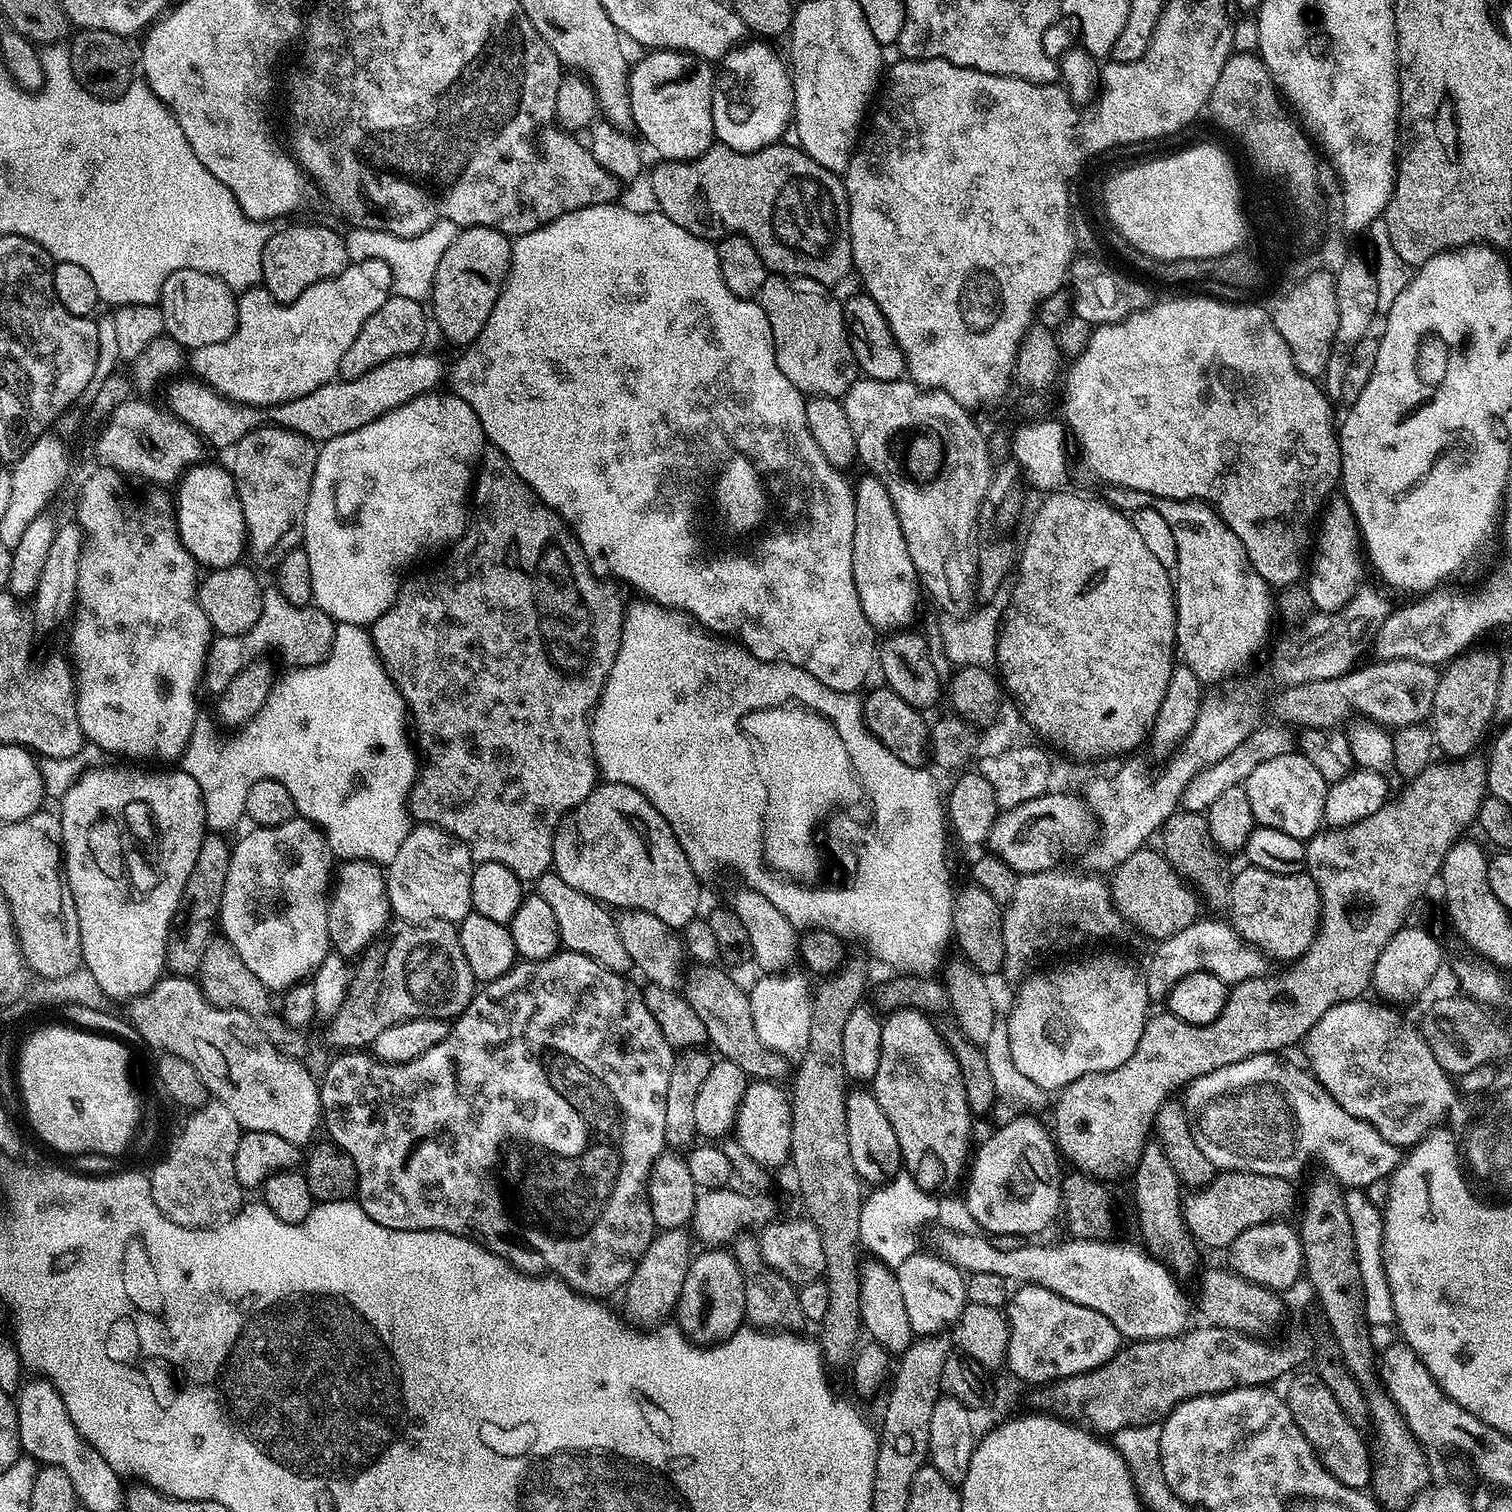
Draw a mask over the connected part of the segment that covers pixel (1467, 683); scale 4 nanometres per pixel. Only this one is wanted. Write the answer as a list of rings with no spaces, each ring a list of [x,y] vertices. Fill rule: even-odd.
[[[1472,654],[1463,655],[1461,658],[1457,658],[1447,665],[1447,668],[1441,673],[1440,681],[1438,682],[1438,690],[1434,692],[1434,702],[1432,703],[1432,715],[1430,717],[1430,727],[1434,738],[1436,739],[1437,749],[1442,753],[1445,752],[1446,755],[1450,756],[1448,758],[1463,758],[1466,756],[1473,755],[1477,751],[1476,748],[1480,744],[1480,739],[1484,736],[1484,731],[1488,728],[1488,723],[1493,719],[1497,719],[1498,713],[1496,707],[1498,706],[1498,690],[1500,689],[1500,665],[1501,659],[1497,656],[1468,656]]]

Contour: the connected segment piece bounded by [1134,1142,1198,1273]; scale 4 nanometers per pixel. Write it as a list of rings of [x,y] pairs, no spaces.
[[[1149,1142],[1144,1145],[1134,1175],[1136,1175],[1136,1210],[1140,1214],[1140,1228],[1145,1240],[1143,1243],[1153,1253],[1158,1254],[1162,1250],[1164,1255],[1169,1256],[1173,1264],[1171,1267],[1177,1273],[1188,1269],[1192,1264],[1192,1254],[1198,1250],[1198,1245],[1184,1225],[1180,1179],[1178,1174],[1174,1174],[1174,1166],[1170,1166],[1170,1158],[1166,1158],[1166,1150],[1160,1143]]]

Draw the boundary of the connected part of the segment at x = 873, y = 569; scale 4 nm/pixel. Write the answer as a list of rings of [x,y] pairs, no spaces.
[[[864,474],[860,481],[855,481],[854,491],[854,546],[852,547],[852,569],[854,584],[858,590],[858,598],[862,602],[862,610],[866,618],[877,630],[904,630],[916,616],[916,603],[922,597],[920,576],[914,570],[914,562],[910,558],[910,550],[906,550],[906,538],[902,534],[902,526],[898,522],[898,514],[894,510],[894,502],[882,486],[878,477]]]

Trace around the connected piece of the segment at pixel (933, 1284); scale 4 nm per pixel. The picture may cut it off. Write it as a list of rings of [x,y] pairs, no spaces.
[[[917,1252],[896,1268],[895,1278],[906,1305],[913,1335],[932,1336],[956,1322],[967,1304],[967,1281],[960,1269],[947,1261]]]

